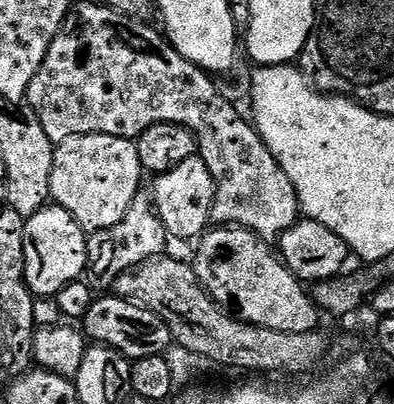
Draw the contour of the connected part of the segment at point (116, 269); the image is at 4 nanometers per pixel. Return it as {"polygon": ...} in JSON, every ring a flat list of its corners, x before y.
{"polygon":[[151,192,137,193,136,200,132,202,130,211,126,211,122,223,114,223,114,227,103,229,89,236,86,277,93,290,107,290,123,273,130,272,143,261,151,261,153,257,161,256,167,250,164,248,167,247,168,241,170,242,170,234,156,213,153,201,154,197]]}

